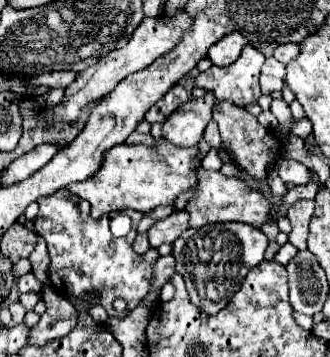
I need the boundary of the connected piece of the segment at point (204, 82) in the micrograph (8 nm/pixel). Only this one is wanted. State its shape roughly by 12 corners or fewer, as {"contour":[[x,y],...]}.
{"contour":[[252,45],[230,67],[198,73],[194,87],[238,107],[260,97],[264,55]]}

